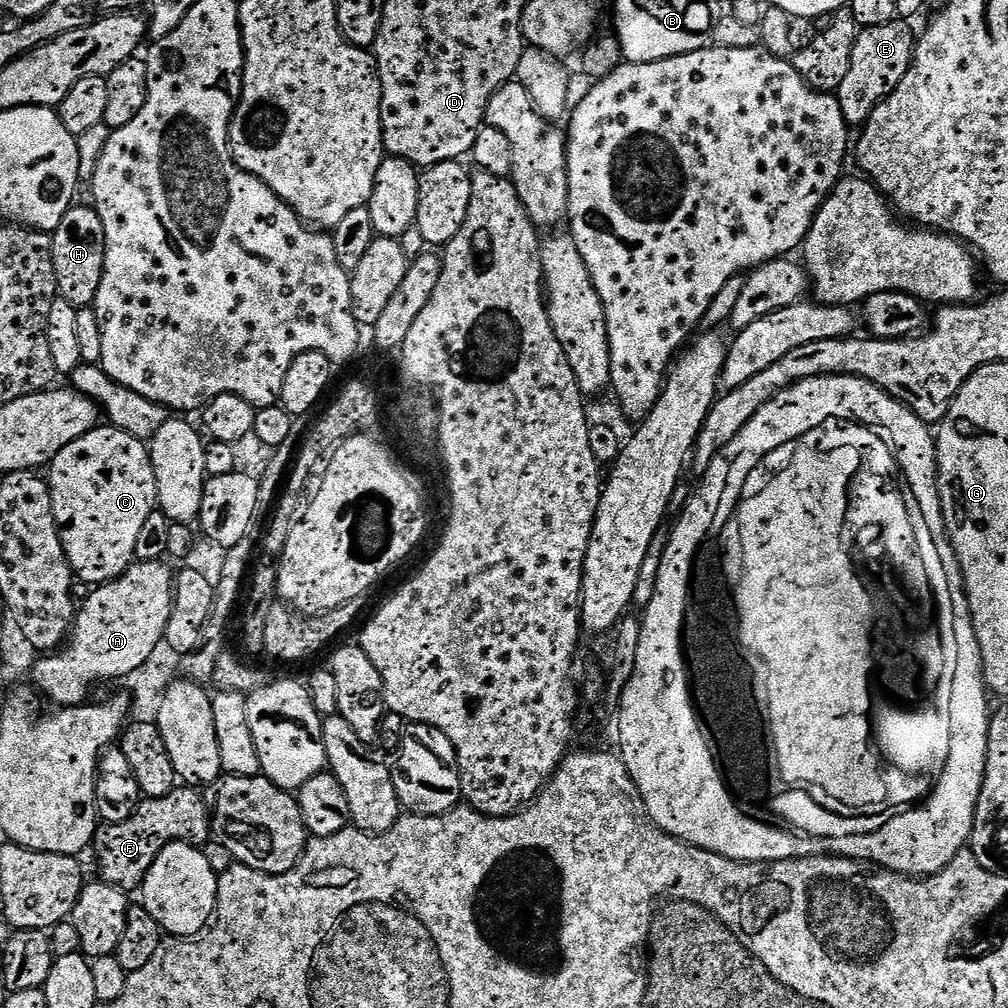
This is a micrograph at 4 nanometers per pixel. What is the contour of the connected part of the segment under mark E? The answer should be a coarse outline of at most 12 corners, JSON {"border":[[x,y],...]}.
{"border":[[907,19],[856,33],[838,99],[862,126],[906,78]]}

